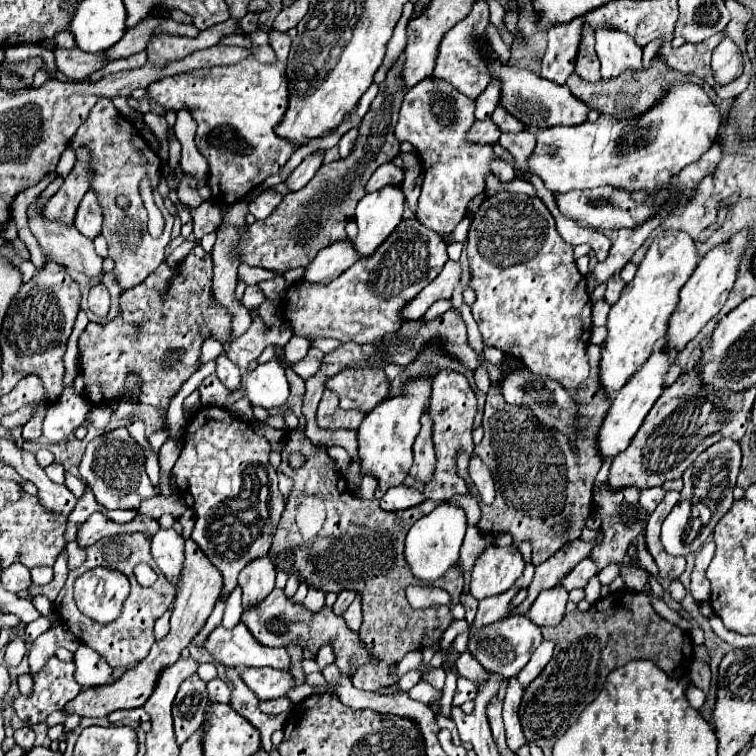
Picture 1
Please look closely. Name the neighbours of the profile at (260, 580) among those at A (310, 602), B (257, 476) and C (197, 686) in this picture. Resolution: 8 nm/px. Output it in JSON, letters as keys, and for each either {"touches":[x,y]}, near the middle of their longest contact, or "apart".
{"A":"apart","B":{"touches":[247,564]},"C":"apart"}

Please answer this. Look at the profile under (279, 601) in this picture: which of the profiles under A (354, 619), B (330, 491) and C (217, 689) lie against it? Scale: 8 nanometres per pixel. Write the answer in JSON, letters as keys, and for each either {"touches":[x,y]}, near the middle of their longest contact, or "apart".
{"A":{"touches":[347,625]},"B":{"touches":[366,650]},"C":"apart"}

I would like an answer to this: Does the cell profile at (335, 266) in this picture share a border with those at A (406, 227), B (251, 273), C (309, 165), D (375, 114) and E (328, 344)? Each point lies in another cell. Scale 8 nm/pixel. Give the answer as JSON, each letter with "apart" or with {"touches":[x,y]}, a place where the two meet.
{"A":{"touches":[332,279]},"B":"apart","C":"apart","D":{"touches":[322,249]},"E":"apart"}

